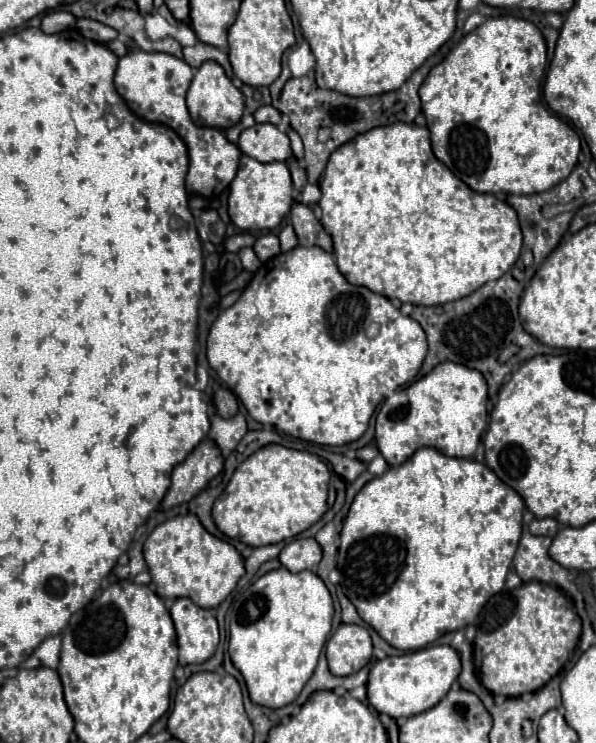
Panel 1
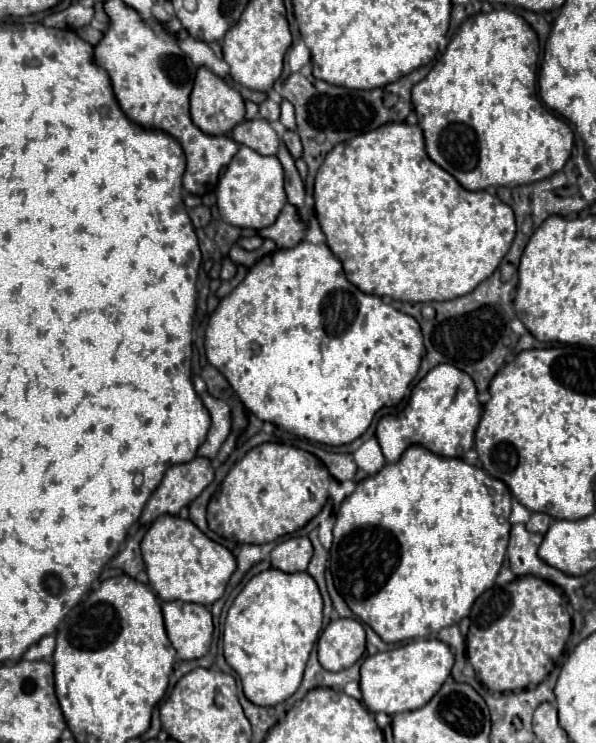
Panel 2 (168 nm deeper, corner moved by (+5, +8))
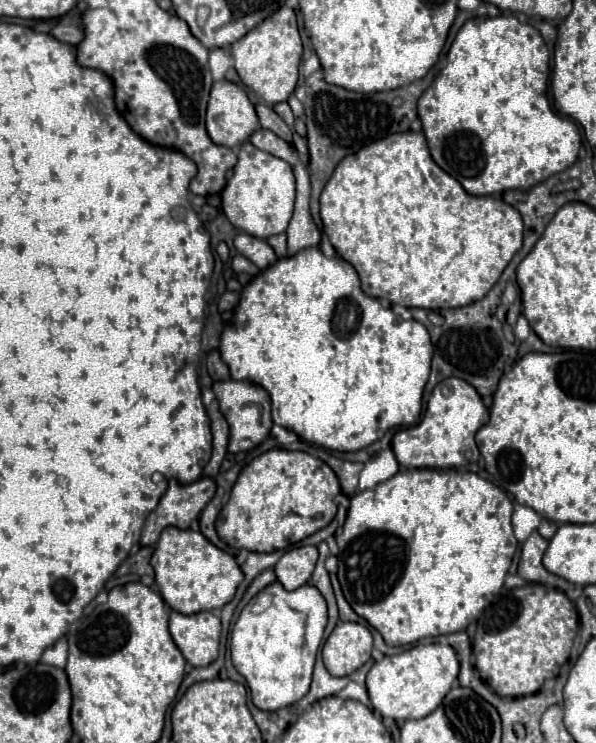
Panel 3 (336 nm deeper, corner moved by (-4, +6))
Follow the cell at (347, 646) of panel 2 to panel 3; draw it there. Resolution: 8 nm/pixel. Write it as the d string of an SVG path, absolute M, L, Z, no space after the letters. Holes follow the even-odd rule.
M339 622L323 644L323 662L329 674L345 676L361 668L373 650L373 638L367 626L357 622Z

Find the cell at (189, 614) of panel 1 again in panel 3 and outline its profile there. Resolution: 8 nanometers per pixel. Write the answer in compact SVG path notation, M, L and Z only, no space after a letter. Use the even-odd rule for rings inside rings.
M171 612L169 632L191 666L207 666L217 658L221 620L213 612Z

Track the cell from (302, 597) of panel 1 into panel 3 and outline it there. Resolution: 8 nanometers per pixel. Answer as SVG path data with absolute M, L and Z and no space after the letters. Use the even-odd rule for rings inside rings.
M279 582L267 586L243 608L231 632L231 660L247 680L251 700L259 710L275 712L309 692L317 650L327 624L325 598L315 586L287 592Z

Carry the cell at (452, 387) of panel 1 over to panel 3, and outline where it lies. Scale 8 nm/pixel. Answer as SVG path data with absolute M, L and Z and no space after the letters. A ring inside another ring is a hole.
M447 378L431 392L423 420L405 428L393 438L393 452L403 468L441 468L451 470L479 460L475 432L489 420L489 410L477 390L461 378Z

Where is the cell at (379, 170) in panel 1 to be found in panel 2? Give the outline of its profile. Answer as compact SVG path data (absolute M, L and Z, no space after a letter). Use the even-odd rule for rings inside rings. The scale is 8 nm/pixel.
M388 122L382 124L380 128L360 134L352 138L350 142L336 144L332 152L324 158L318 174L316 174L316 184L314 184L314 208L316 208L316 218L320 220L320 228L326 234L326 244L330 246L332 254L336 254L342 264L348 280L356 284L362 292L374 294L376 296L388 296L392 300L402 300L402 302L432 302L432 300L452 300L458 296L464 296L472 292L482 280L486 280L500 264L500 260L506 256L510 250L510 244L516 234L516 224L514 224L514 212L508 204L504 204L498 196L488 194L486 190L466 190L458 184L458 180L442 170L438 164L434 164L424 148L424 134L420 126L410 126L406 122Z

